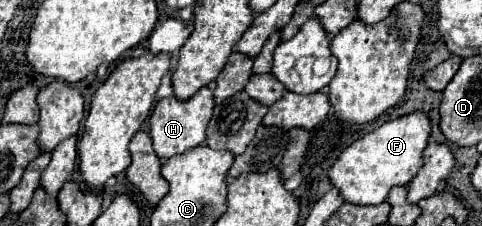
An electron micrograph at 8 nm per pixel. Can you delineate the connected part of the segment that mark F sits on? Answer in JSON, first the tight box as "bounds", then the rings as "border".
{"bounds":[330,111,432,205],"border":[[[414,111],[410,115],[392,119],[368,133],[366,137],[354,141],[344,155],[332,165],[330,181],[340,189],[348,203],[358,205],[378,205],[388,197],[388,191],[396,185],[408,185],[412,177],[420,171],[424,159],[424,149],[432,133],[430,117],[424,111]]]}

